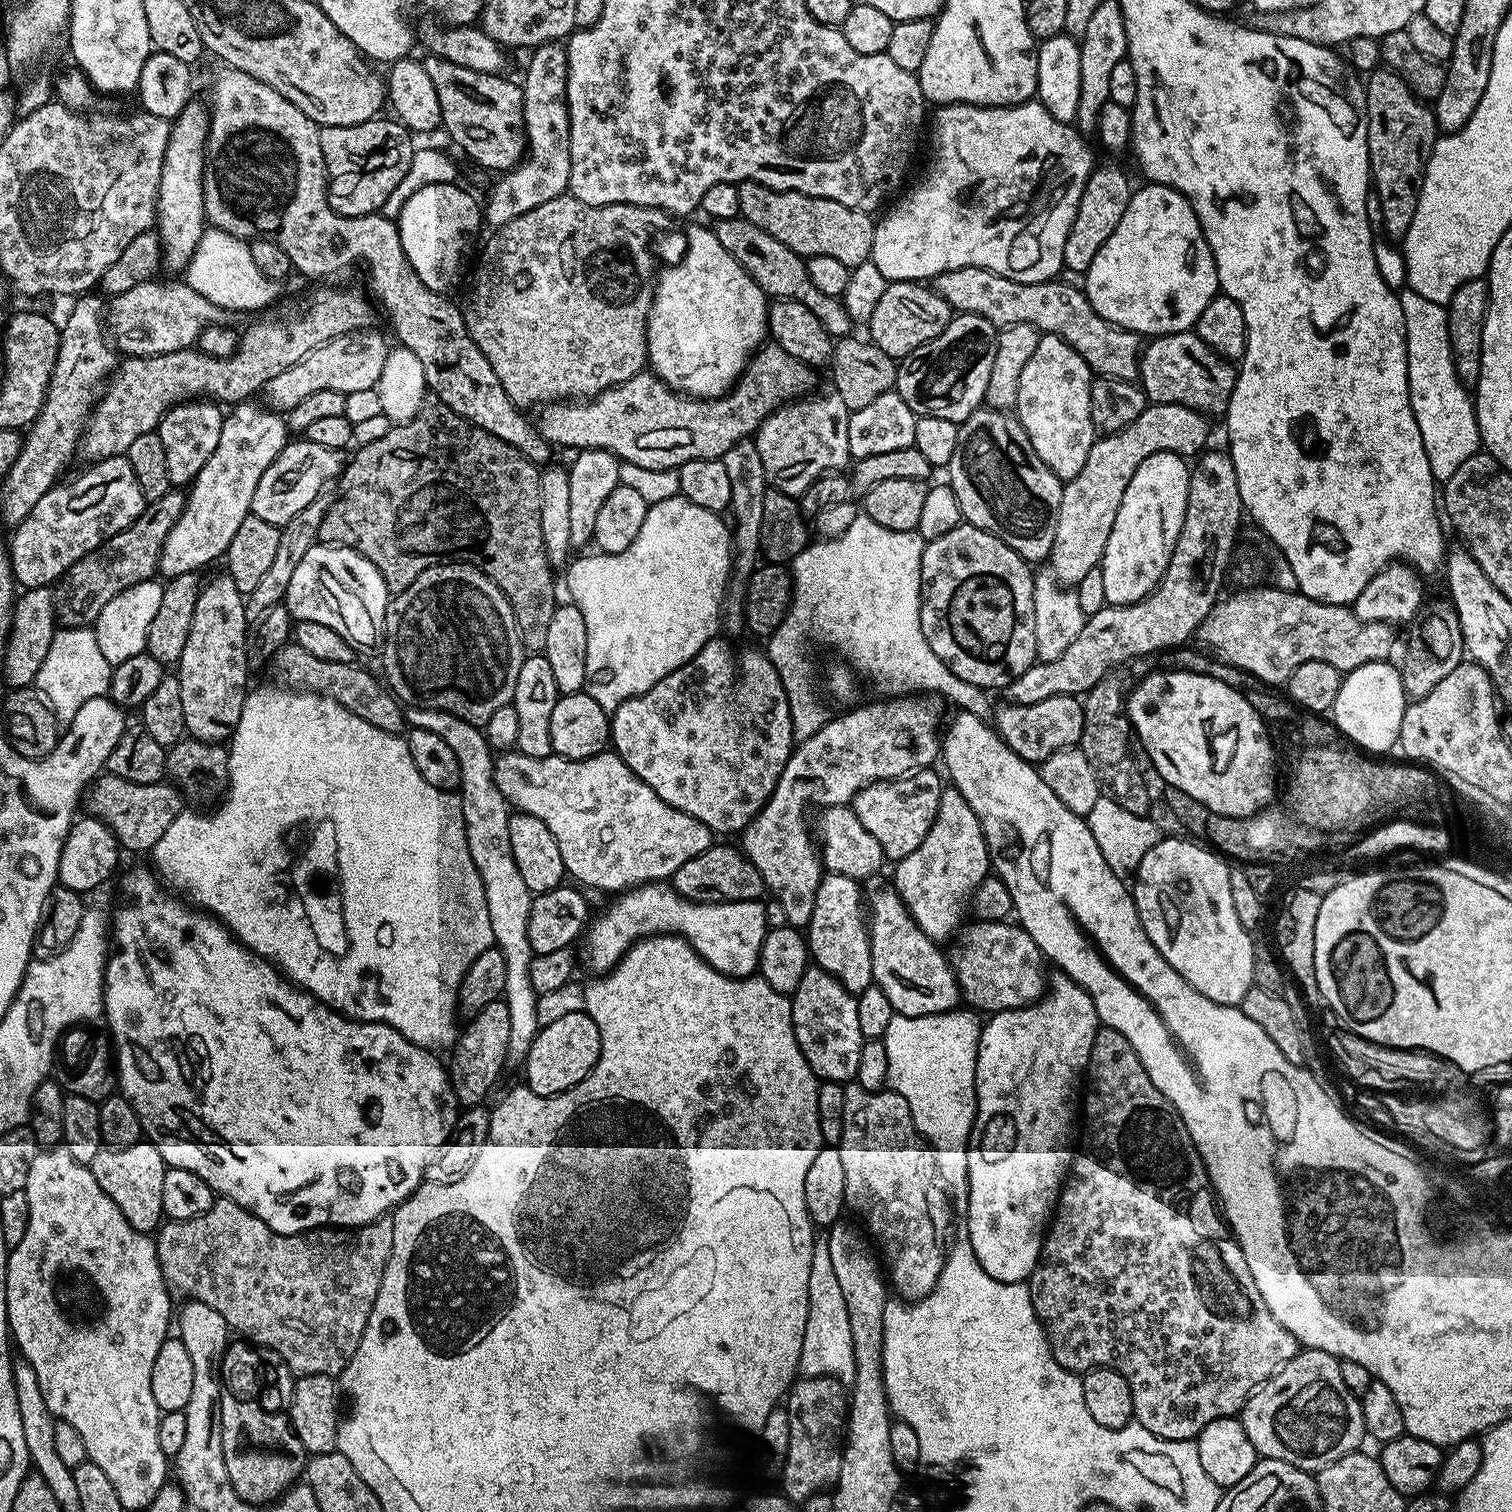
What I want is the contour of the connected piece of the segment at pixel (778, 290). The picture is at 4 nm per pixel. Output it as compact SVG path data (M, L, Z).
M743 218L717 220L714 224L714 231L718 242L722 242L722 246L726 246L726 250L730 250L730 254L734 254L734 258L747 270L750 278L754 278L754 282L758 282L758 286L764 291L765 296L772 300L802 302L802 306L806 306L806 310L810 310L810 314L814 314L814 318L818 318L818 322L822 322L828 335L833 338L843 338L853 331L854 323L844 308L843 299L830 294L822 294L822 290L818 290L818 286L814 286L814 282L810 282L805 257L790 250L790 246L782 246L782 242L778 242L778 238L766 234L766 230L754 226L749 220Z

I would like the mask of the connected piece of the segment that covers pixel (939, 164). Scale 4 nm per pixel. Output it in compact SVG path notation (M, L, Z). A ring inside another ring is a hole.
M1039 99L1027 100L1025 104L1009 104L1007 108L981 108L974 104L941 104L930 116L930 132L936 149L932 152L932 165L924 176L924 181L917 188L912 188L881 220L874 230L874 242L870 261L882 272L888 282L893 280L911 280L928 282L950 270L963 268L985 268L1002 278L1010 278L1014 282L1033 284L1057 279L1064 268L1064 247L1070 234L1070 226L1074 226L1074 218L1078 214L1080 199L1084 193L1086 182L1094 167L1092 148L1083 140L1081 133L1072 124L1058 122L1042 106Z

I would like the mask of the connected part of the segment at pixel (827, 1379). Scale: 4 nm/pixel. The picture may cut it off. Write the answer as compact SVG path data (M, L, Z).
M804 1376L797 1379L786 1393L790 1418L790 1450L778 1484L783 1495L793 1502L803 1502L819 1492L835 1489L846 1443L849 1393L845 1385L832 1376Z

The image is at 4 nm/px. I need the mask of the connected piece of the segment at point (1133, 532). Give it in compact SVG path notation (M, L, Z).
M1177 452L1150 454L1134 470L1134 478L1130 478L1130 486L1122 494L1122 506L1118 506L1118 518L1114 518L1114 530L1110 530L1110 542L1106 542L1099 567L1108 604L1133 604L1160 585L1182 530L1189 471L1189 461Z

